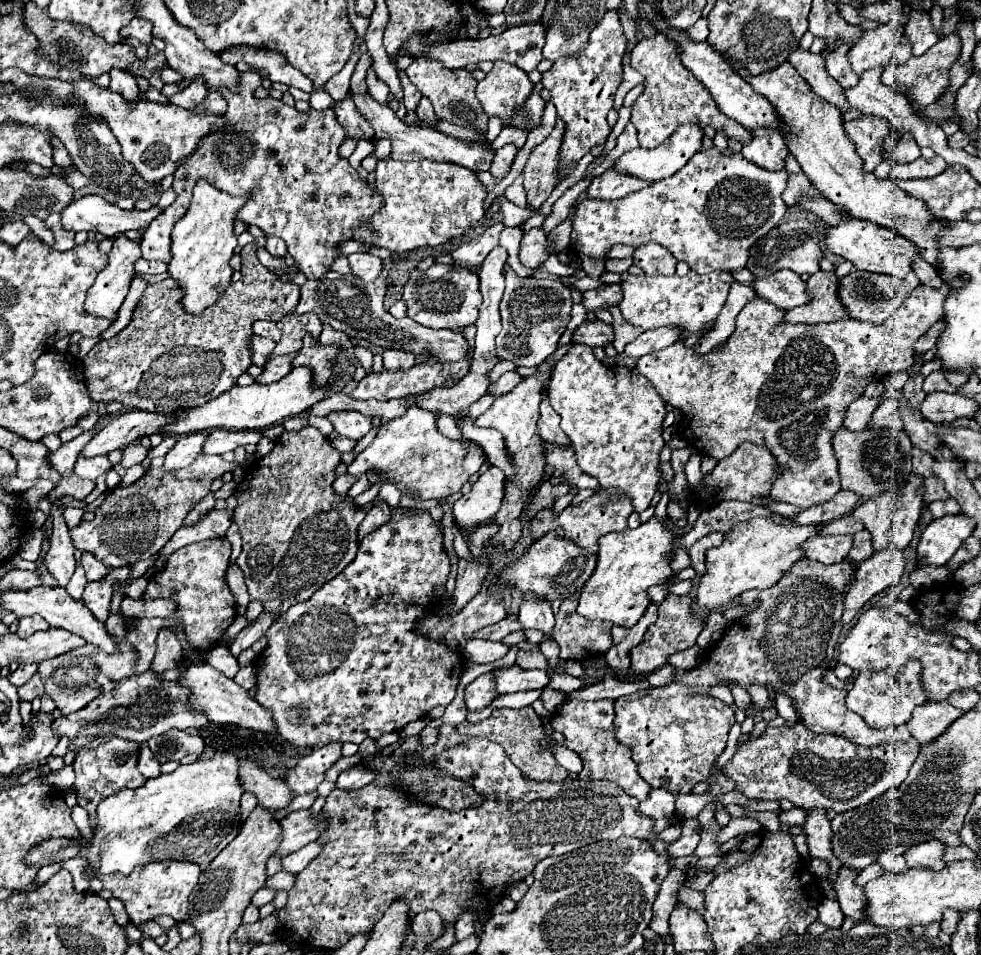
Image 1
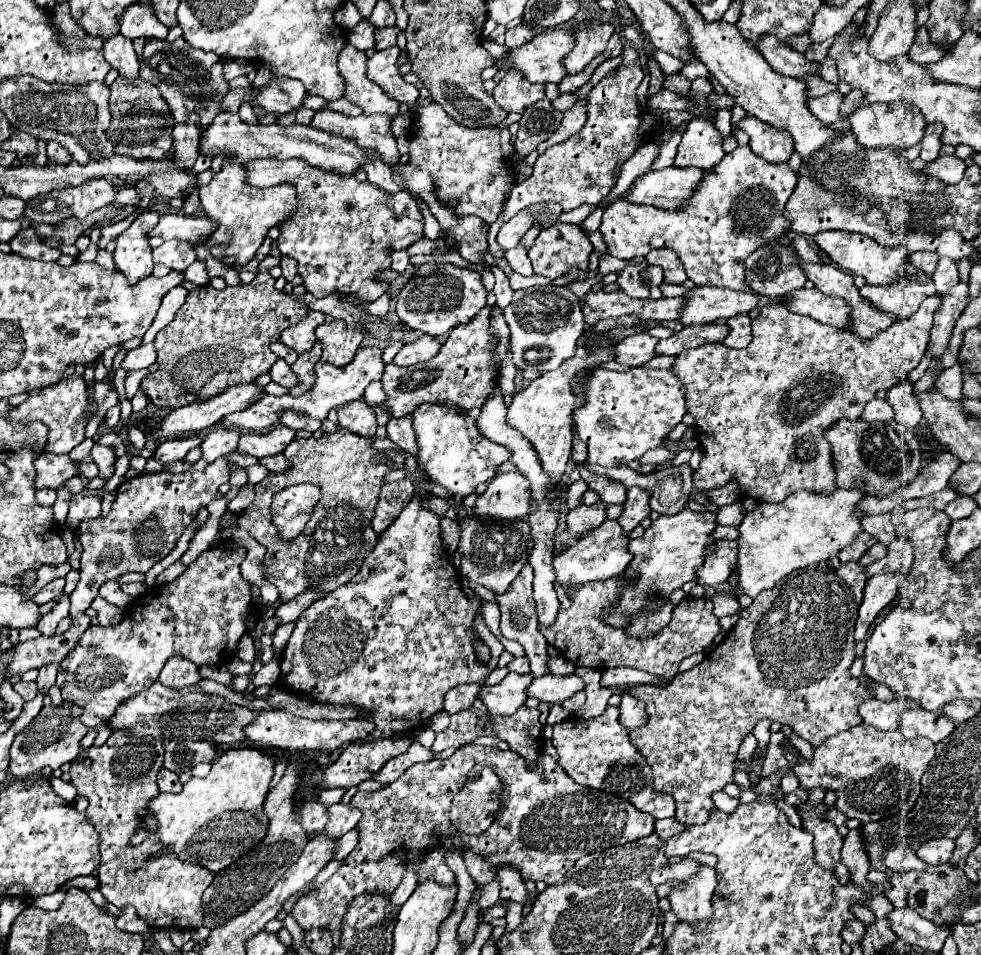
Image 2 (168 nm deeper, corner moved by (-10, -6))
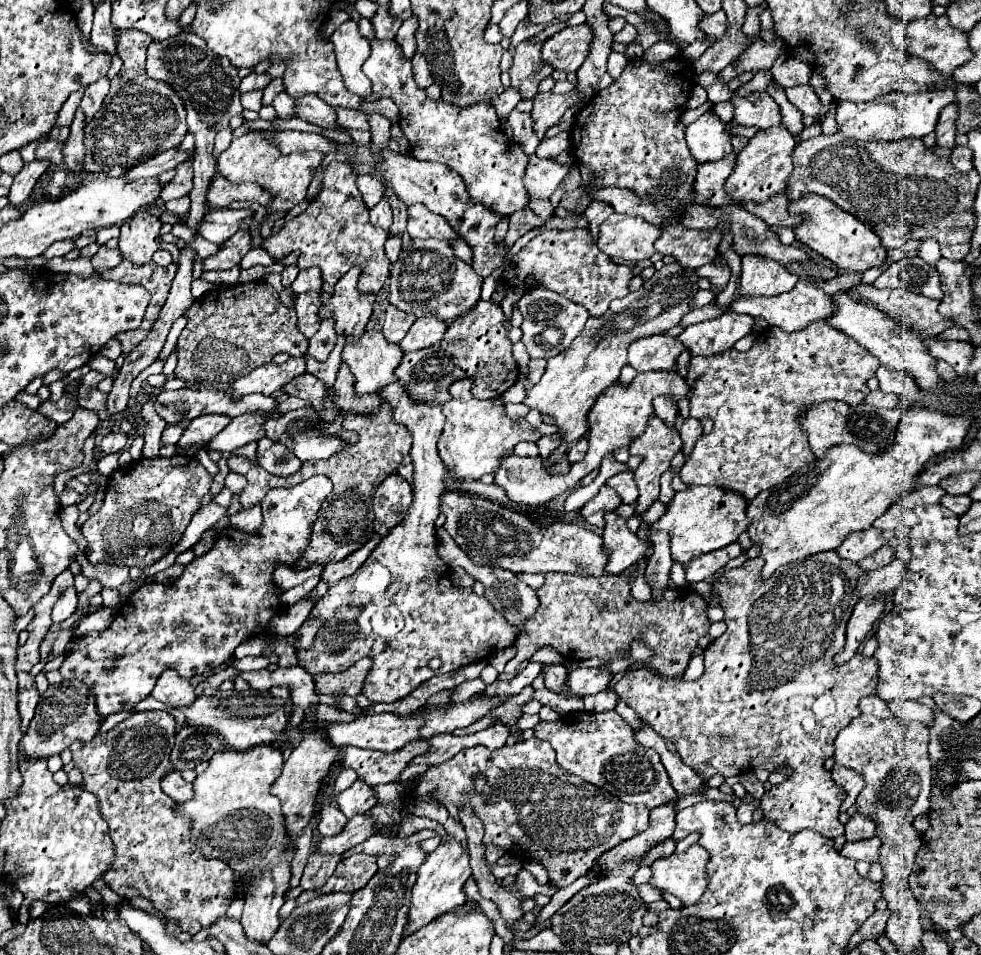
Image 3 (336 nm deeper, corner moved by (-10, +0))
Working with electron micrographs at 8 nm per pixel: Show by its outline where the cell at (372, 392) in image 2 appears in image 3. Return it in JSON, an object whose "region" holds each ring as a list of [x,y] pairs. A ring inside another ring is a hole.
{"region":[[[400,382],[382,388],[382,398],[388,400],[390,406],[394,406],[394,418],[398,418],[398,422],[402,422],[412,432],[414,438],[410,450],[412,464],[414,464],[414,500],[402,524],[398,524],[388,536],[380,540],[380,544],[364,562],[364,566],[358,568],[352,576],[332,584],[328,594],[318,600],[310,616],[322,618],[324,626],[318,632],[318,638],[314,640],[314,650],[302,650],[298,652],[298,658],[302,662],[302,668],[308,670],[310,674],[318,674],[318,672],[336,674],[348,670],[360,658],[370,656],[374,658],[374,666],[366,676],[362,694],[374,702],[396,702],[400,698],[406,698],[412,690],[416,690],[422,682],[430,680],[436,674],[456,672],[466,664],[480,662],[492,656],[496,650],[504,650],[506,646],[512,646],[520,632],[518,628],[508,624],[508,620],[490,602],[486,602],[484,596],[476,596],[472,588],[454,586],[450,582],[448,566],[436,554],[434,520],[440,514],[442,490],[446,490],[444,486],[446,468],[436,448],[446,422],[446,416],[442,414],[442,406],[414,402],[414,398],[410,398],[410,394],[406,392],[406,386],[402,386]],[[436,656],[442,660],[442,664],[434,672],[428,668],[428,662]]]}

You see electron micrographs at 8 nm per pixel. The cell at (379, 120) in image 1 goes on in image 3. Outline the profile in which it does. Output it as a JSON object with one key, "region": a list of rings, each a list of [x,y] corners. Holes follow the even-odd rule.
{"region":[[[346,20],[334,30],[330,40],[334,44],[338,70],[344,78],[346,88],[358,96],[368,96],[372,92],[372,86],[362,72],[362,64],[370,54],[370,42],[358,32],[358,24],[354,20]]]}

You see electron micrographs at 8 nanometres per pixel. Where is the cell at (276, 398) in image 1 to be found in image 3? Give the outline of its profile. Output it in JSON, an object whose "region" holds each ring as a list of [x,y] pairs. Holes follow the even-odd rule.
{"region":[[[366,330],[358,340],[346,342],[342,362],[346,362],[356,376],[356,394],[368,394],[398,382],[392,374],[402,362],[404,352],[398,344],[390,344],[382,332]]]}

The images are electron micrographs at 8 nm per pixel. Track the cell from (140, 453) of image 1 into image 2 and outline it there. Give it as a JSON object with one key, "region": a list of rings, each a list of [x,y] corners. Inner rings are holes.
{"region":[[[190,436],[190,438],[178,438],[178,440],[166,440],[162,442],[156,452],[154,452],[154,460],[158,460],[160,464],[166,464],[166,462],[174,462],[174,460],[180,460],[188,454],[190,448],[194,446],[200,446],[204,440],[204,436]]]}

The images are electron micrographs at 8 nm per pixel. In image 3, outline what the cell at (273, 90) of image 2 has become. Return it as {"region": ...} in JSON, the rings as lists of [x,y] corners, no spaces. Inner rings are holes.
{"region":[[[306,94],[304,98],[300,98],[296,112],[302,120],[308,120],[324,130],[338,130],[340,128],[338,118],[336,118],[336,110],[332,106],[328,106],[326,102],[322,102],[314,94]]]}

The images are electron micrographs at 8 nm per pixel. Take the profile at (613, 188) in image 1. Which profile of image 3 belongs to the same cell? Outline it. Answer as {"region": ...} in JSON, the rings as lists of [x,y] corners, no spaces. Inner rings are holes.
{"region":[[[736,152],[728,154],[722,160],[700,164],[698,166],[698,178],[694,182],[694,196],[696,202],[714,204],[714,206],[730,206],[734,200],[724,190],[724,184],[734,170],[736,164]]]}

